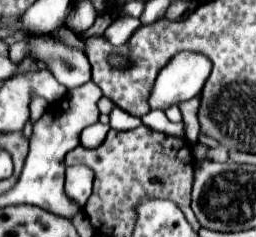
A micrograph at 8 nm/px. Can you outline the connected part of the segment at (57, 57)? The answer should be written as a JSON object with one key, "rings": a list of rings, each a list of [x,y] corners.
{"rings":[[[31,35],[29,51],[35,53],[37,61],[45,61],[55,79],[67,89],[91,81],[91,65],[87,61],[87,55],[79,49],[71,49],[59,43],[55,37],[45,39],[43,35]]]}

